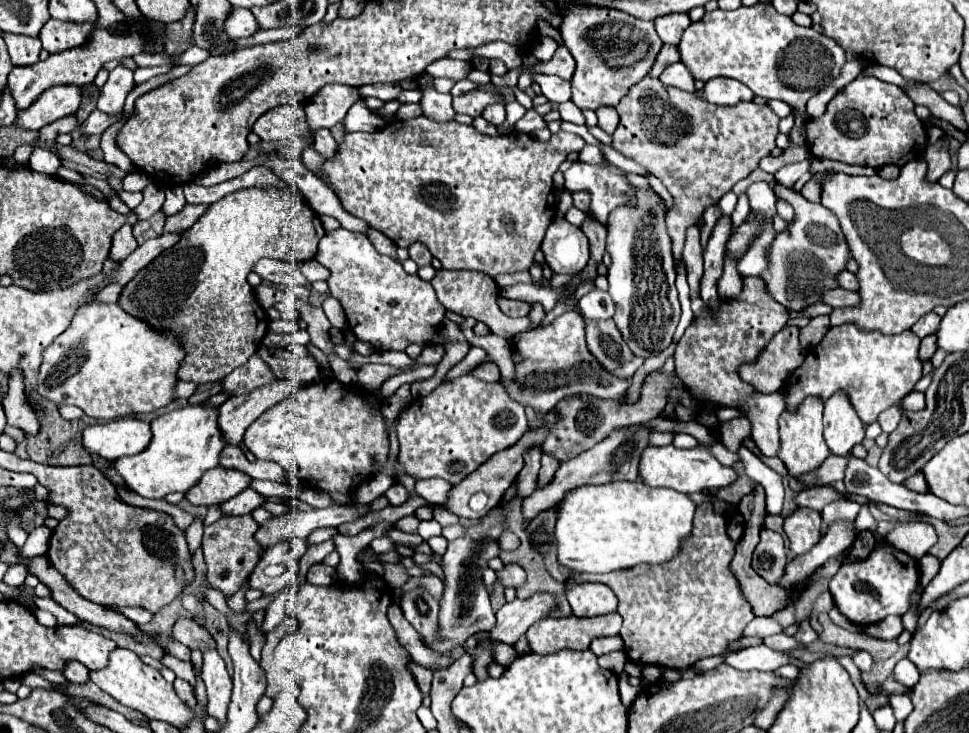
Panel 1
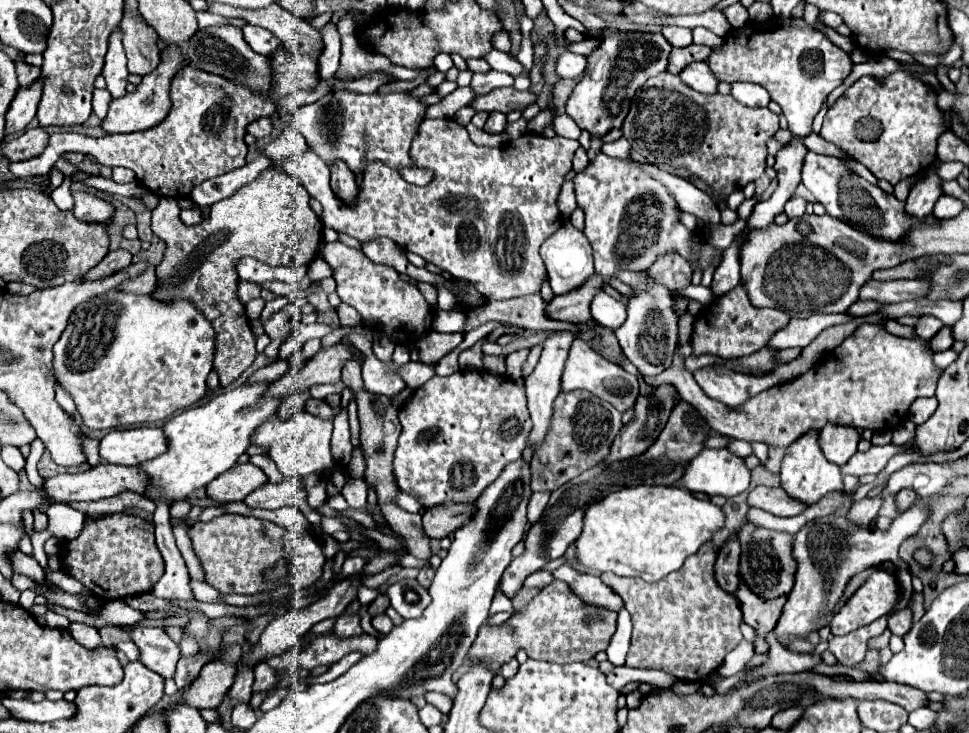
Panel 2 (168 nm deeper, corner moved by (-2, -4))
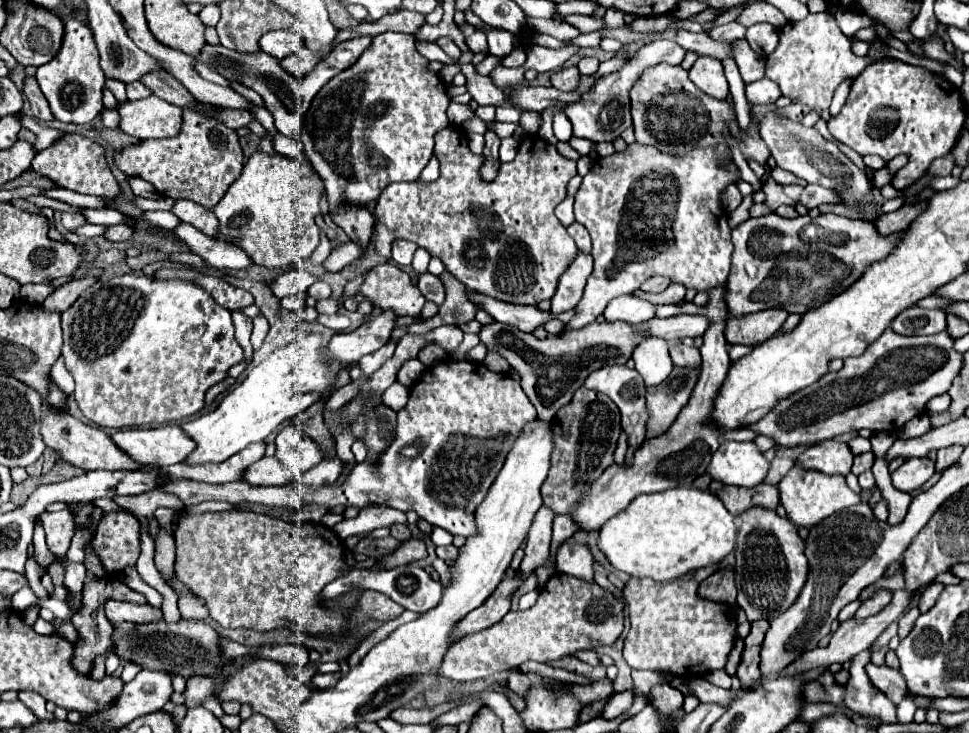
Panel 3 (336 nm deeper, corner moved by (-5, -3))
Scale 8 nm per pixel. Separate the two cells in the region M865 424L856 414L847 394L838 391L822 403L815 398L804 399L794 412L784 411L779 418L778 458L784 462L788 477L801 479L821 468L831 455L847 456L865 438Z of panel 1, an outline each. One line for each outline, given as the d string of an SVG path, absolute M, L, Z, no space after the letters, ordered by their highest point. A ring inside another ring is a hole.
M843 391L825 400L823 435L831 455L836 456L847 456L865 438L865 424Z
M815 398L804 399L801 407L794 412L784 411L779 418L779 452L778 458L784 462L788 477L801 479L821 468L821 464L831 456L823 435L824 403Z

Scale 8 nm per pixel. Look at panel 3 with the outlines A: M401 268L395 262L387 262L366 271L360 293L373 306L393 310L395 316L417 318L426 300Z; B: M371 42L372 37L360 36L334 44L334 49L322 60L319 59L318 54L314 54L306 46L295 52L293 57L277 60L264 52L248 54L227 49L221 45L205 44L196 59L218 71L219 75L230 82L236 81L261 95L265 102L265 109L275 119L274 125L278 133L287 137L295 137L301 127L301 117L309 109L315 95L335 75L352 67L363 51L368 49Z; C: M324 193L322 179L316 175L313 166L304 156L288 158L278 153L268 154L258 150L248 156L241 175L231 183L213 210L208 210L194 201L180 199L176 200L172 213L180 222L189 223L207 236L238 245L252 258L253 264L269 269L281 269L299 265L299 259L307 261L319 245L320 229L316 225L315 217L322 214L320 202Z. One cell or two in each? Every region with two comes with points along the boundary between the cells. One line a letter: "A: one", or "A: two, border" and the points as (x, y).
A: one
B: two, border (319, 59), (301, 79), (297, 79), (286, 72), (280, 66), (280, 60)
C: two, border (212, 210), (217, 221), (216, 237)

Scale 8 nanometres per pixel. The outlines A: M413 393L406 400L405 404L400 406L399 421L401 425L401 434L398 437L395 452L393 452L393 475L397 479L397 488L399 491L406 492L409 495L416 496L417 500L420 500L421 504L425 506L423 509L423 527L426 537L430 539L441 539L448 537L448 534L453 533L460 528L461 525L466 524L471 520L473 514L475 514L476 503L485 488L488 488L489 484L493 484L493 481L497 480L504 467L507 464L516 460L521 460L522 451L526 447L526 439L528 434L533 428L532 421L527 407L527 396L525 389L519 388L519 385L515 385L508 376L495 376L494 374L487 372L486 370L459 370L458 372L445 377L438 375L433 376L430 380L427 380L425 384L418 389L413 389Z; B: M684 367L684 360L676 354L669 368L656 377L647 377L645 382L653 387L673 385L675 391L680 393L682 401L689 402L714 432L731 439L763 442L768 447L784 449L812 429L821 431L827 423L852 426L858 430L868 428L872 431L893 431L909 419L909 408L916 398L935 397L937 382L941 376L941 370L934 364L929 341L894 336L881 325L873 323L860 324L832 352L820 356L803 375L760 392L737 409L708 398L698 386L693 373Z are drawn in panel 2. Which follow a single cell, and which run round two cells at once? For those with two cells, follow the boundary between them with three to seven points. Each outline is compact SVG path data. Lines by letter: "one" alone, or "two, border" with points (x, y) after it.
A: two, border (474, 503), (444, 502), (425, 508)
B: one

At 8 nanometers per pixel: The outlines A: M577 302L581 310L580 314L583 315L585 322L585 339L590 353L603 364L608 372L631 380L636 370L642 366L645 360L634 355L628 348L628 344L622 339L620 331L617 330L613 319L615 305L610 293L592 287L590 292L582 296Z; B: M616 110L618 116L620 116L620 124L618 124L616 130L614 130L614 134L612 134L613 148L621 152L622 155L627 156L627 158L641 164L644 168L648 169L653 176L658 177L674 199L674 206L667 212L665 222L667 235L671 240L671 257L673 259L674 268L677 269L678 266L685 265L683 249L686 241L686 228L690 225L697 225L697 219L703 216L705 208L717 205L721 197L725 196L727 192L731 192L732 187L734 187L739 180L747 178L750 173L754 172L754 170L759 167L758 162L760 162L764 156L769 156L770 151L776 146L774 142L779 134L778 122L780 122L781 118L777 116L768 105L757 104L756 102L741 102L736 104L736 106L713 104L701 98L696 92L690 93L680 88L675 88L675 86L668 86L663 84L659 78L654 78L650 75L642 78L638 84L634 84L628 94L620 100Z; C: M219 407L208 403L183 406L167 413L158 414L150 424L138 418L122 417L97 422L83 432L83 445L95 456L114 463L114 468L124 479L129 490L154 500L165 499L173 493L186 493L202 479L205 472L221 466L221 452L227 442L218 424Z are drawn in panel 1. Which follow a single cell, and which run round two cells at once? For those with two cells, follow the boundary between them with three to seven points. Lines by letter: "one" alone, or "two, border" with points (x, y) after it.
A: two, border (583, 318), (597, 320), (612, 319)
B: one
C: two, border (151, 423), (151, 437), (145, 448), (138, 453), (117, 458), (114, 462)

